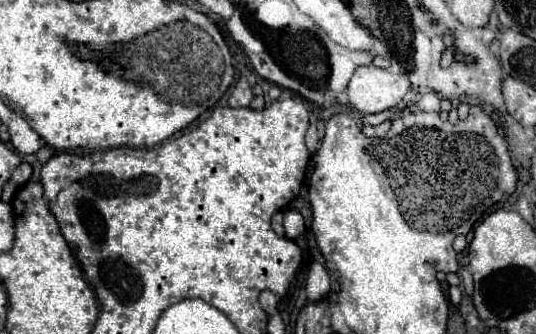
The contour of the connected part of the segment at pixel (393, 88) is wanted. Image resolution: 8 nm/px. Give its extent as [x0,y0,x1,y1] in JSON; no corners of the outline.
[348,65,412,113]

